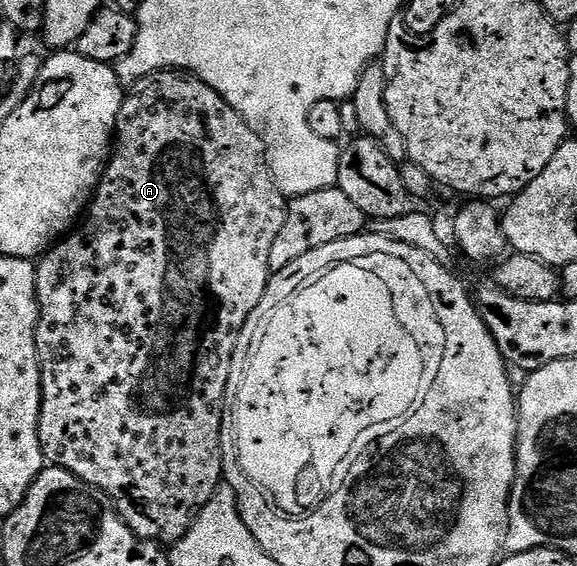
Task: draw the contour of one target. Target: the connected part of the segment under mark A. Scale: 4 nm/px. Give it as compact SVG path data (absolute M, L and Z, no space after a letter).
M160 71L142 77L137 84L130 86L115 131L117 144L108 160L103 180L91 198L87 222L85 217L74 232L52 245L35 265L35 298L39 301L35 342L43 388L39 438L44 458L52 466L69 470L86 485L110 497L123 522L138 537L144 541L174 543L191 530L191 524L205 503L213 499L223 481L221 431L226 385L240 348L239 335L250 312L261 303L261 295L265 295L267 281L272 275L269 251L273 251L273 239L277 239L277 231L281 231L285 223L288 198L275 186L267 162L267 147L257 131L253 131L253 127L249 127L249 123L245 123L245 119L241 119L241 115L237 115L237 111L213 91L213 87L190 73Z

